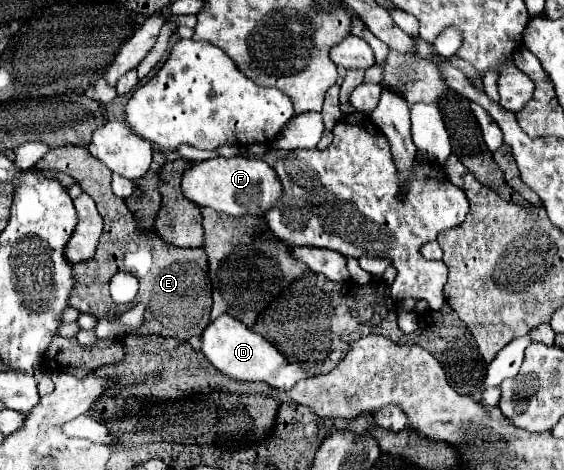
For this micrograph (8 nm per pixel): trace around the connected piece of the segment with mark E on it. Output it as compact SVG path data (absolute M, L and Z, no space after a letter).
M54 147L54 149L48 149L48 153L36 163L36 167L38 169L56 169L56 171L72 175L74 181L86 193L92 195L92 199L96 201L96 207L98 207L98 211L104 219L104 233L100 237L94 259L74 265L76 287L70 295L70 305L80 309L82 313L90 313L98 319L118 317L120 313L124 313L124 307L112 307L112 297L108 293L108 283L110 283L114 273L128 271L128 273L134 273L140 281L140 291L136 295L136 301L146 305L144 333L176 337L176 339L182 339L182 341L190 341L192 337L200 337L202 329L210 323L210 309L212 309L212 285L210 285L210 277L208 277L208 261L206 261L208 255L206 255L204 247L180 249L180 247L168 245L158 233L154 233L154 229L140 229L134 213L130 213L130 209L126 209L126 199L120 199L112 193L112 187L110 187L112 173L110 173L110 169L102 161L98 161L88 149L82 149L82 147Z

